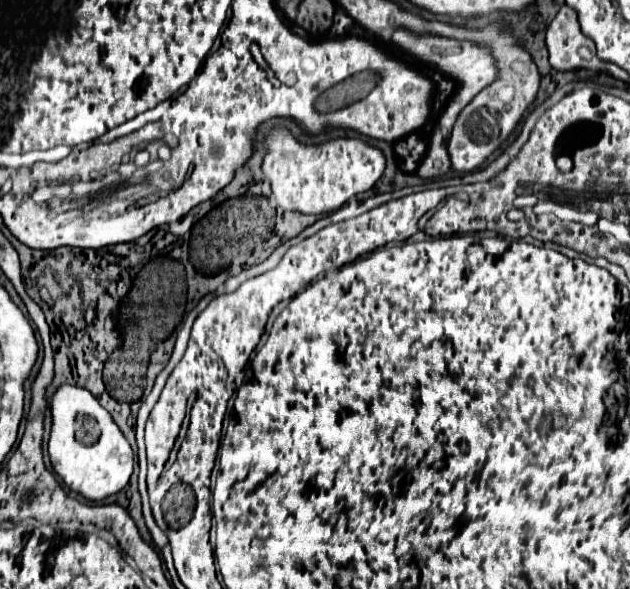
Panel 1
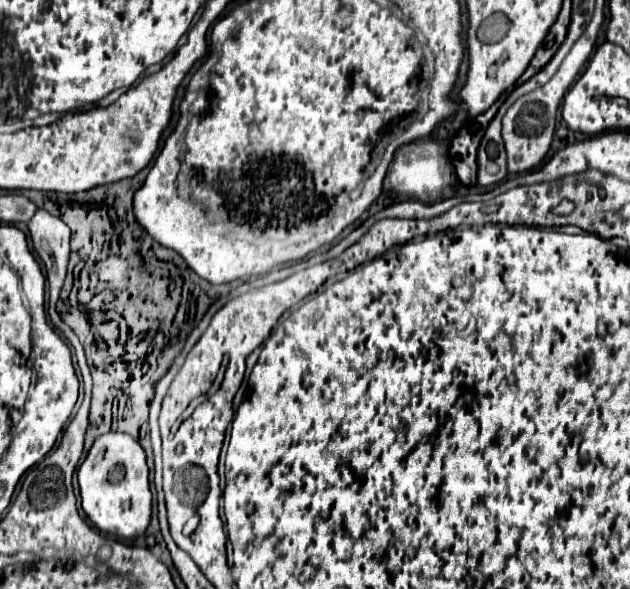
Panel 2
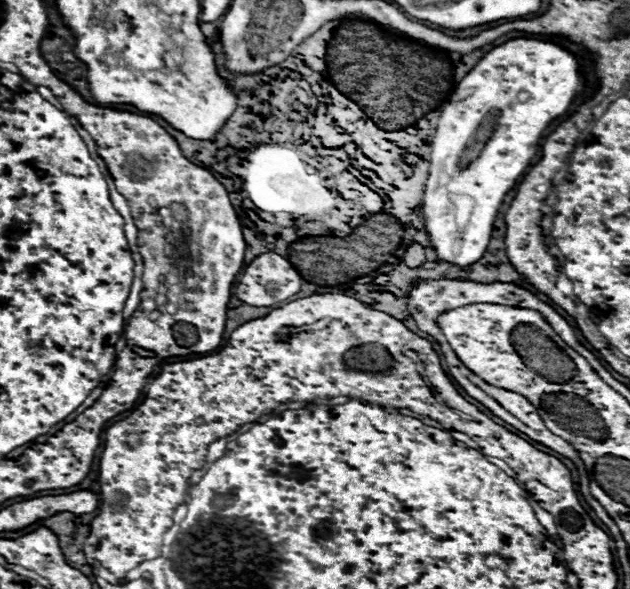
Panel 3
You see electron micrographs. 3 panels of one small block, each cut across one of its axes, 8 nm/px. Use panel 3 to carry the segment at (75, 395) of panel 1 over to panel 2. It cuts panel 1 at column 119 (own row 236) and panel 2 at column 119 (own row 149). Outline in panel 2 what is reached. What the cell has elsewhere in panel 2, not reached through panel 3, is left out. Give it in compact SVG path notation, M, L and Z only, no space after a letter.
M108 432L100 436L86 460L78 468L78 484L82 496L82 508L88 520L104 534L112 534L122 540L134 540L144 536L152 518L152 492L148 482L146 454L138 440L130 434Z

